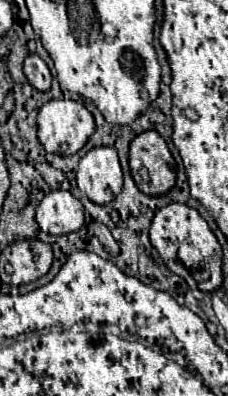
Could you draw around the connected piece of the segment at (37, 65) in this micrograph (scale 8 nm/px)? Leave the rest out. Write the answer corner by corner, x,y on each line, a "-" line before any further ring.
28,54
24,60
24,74
28,78
28,82
36,88
36,90
48,90
52,84
52,74
46,66
46,62
38,56
38,54

